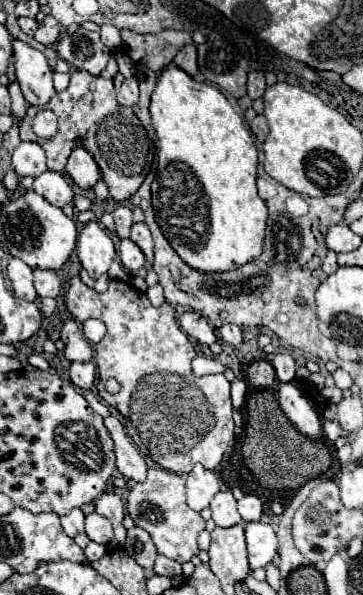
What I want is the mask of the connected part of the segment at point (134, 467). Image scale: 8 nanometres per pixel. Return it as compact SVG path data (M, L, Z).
M110 415L104 419L104 425L108 427L112 441L114 441L114 449L116 449L116 467L124 477L130 477L134 481L142 481L146 479L146 471L148 465L144 461L144 457L140 455L140 451L130 443L128 435L124 433L122 423Z

